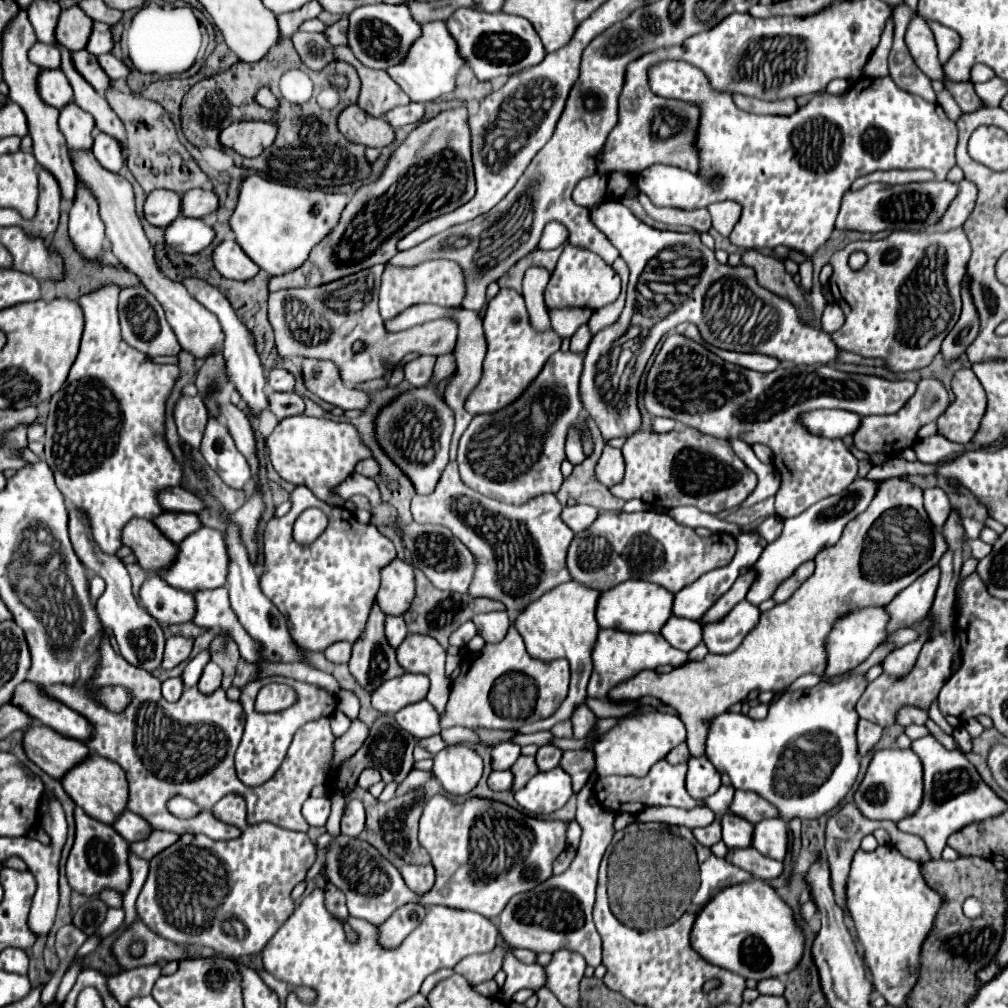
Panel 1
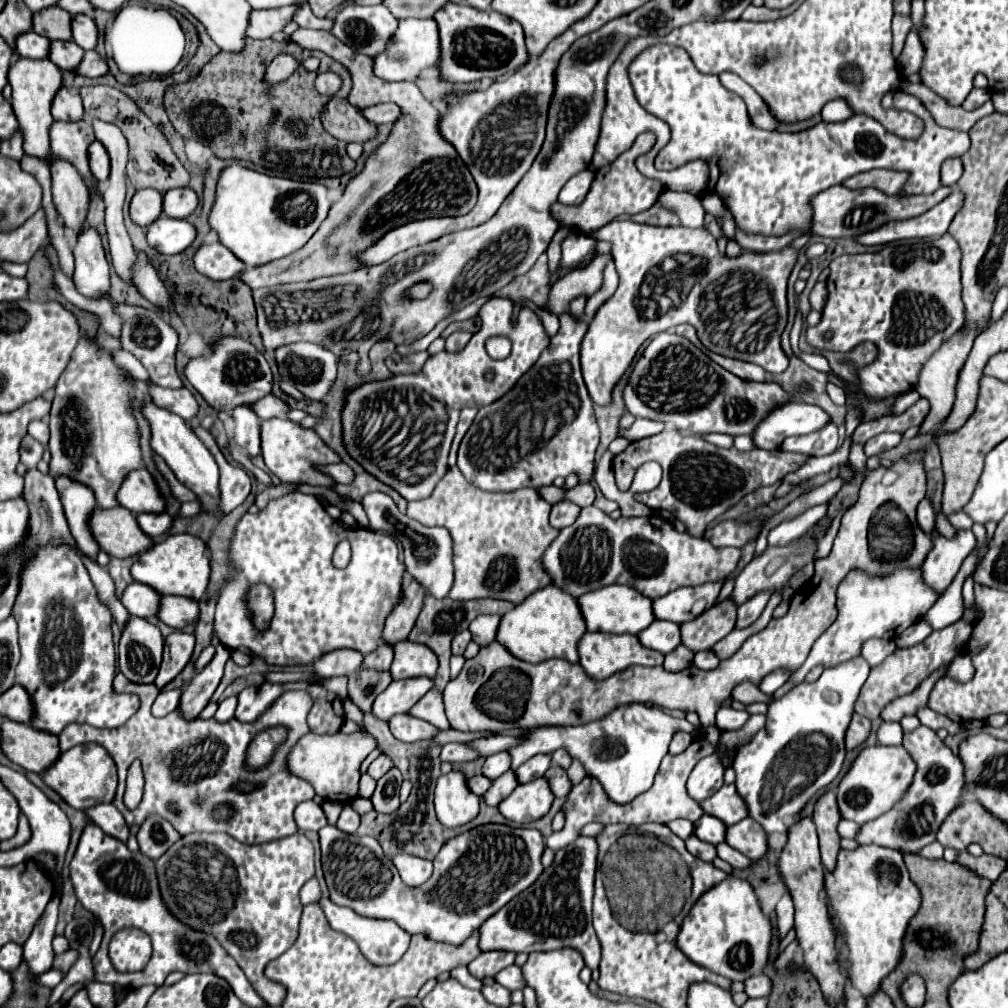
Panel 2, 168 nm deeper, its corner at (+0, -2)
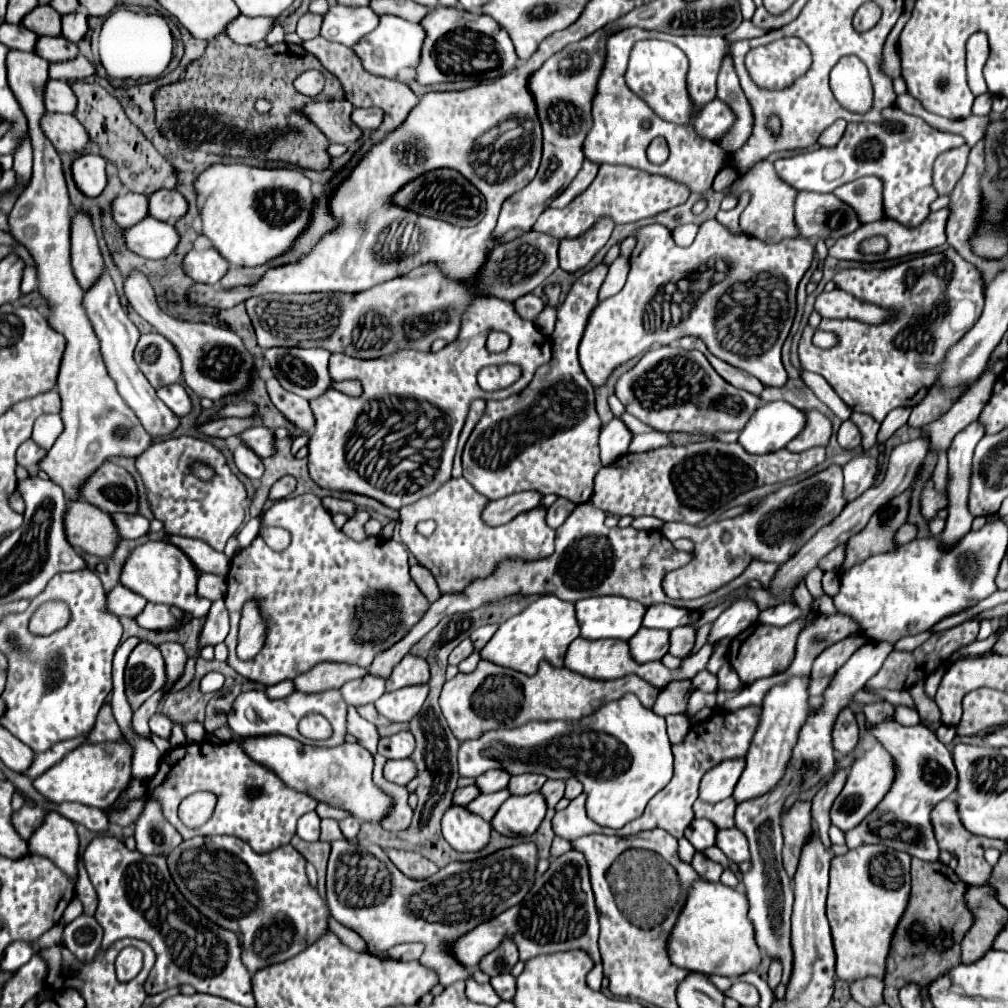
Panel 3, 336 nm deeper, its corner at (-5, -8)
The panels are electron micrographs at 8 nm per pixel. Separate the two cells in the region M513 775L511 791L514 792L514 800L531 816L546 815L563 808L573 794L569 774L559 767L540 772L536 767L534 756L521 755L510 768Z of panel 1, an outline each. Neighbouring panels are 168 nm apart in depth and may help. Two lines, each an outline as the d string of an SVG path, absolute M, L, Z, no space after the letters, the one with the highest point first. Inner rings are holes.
M533 755L519 756L512 768L510 768L510 772L512 772L513 775L511 791L517 792L518 790L521 790L532 776L538 774L538 771L539 770L536 767L536 761Z
M556 767L547 772L538 771L521 790L514 792L514 800L525 813L539 816L563 808L572 794L569 774Z

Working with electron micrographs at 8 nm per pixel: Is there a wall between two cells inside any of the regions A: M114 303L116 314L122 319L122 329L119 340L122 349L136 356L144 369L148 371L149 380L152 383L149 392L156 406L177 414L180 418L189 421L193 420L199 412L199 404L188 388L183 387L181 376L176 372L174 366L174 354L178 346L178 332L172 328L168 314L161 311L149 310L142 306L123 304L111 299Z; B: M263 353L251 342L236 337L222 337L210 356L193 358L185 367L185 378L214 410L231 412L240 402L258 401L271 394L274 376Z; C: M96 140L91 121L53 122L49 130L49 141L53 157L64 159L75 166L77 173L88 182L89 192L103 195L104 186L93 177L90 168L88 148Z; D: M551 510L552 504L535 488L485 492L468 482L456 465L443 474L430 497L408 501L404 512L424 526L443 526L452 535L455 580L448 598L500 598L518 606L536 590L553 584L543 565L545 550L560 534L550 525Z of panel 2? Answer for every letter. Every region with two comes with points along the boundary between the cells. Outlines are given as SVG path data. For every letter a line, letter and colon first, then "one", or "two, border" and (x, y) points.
A: two, border (152, 384), (170, 388), (183, 387)
B: one
C: one
D: one

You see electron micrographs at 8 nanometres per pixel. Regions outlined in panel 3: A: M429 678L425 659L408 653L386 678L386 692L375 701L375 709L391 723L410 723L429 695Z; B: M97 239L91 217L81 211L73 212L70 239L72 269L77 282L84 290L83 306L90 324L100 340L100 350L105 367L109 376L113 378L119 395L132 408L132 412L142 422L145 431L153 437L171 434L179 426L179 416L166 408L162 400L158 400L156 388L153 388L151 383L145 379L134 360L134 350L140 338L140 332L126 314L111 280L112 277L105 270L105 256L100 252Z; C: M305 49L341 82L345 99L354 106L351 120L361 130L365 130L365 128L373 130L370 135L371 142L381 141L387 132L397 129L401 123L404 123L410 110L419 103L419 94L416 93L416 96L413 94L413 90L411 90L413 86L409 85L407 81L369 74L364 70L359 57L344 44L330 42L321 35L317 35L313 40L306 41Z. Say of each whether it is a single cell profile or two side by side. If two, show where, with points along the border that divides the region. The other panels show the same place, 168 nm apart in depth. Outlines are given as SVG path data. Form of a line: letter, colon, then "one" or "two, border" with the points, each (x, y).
A: two, border (426, 683), (407, 685), (393, 691), (386, 691)
B: two, border (104, 269), (100, 273), (99, 279), (84, 291)
C: two, border (354, 107), (375, 106), (382, 111), (383, 118), (373, 130)

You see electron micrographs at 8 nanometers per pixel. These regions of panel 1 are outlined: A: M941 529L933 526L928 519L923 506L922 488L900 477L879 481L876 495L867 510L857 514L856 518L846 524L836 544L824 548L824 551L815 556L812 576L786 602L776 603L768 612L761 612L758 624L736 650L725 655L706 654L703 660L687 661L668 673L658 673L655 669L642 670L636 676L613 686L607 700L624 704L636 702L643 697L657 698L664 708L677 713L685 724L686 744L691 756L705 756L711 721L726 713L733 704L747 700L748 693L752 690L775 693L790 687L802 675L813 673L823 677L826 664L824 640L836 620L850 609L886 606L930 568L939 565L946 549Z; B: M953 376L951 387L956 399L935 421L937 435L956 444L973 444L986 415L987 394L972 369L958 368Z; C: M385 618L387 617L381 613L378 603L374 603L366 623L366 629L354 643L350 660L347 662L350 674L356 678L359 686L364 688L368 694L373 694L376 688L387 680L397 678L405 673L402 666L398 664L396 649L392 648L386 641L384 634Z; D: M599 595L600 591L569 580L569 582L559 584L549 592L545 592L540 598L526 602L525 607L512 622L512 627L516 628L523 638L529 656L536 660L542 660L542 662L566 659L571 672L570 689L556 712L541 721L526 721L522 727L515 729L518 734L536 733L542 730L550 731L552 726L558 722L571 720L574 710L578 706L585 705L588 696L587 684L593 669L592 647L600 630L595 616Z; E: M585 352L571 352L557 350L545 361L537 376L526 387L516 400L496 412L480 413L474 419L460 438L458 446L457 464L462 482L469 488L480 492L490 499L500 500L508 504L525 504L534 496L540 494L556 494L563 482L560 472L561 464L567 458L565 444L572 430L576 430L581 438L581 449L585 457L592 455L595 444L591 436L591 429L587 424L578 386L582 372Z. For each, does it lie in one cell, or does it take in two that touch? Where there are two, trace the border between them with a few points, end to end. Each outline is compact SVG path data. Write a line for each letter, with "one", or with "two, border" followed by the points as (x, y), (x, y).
A: one
B: one
C: one
D: one
E: one

